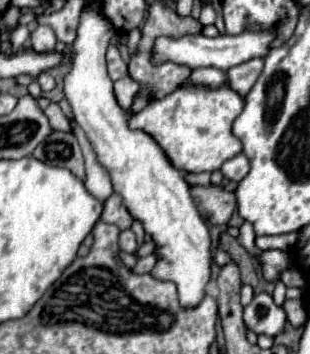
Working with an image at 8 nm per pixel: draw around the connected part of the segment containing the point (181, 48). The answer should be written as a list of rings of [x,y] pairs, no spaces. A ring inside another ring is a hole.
[[[245,31],[241,35],[219,35],[219,37],[205,37],[203,33],[193,33],[193,35],[183,35],[183,37],[157,37],[151,59],[153,63],[177,63],[185,67],[217,67],[227,71],[229,67],[235,67],[243,61],[249,61],[253,57],[265,57],[269,51],[269,43],[273,41],[273,35],[269,31]]]

